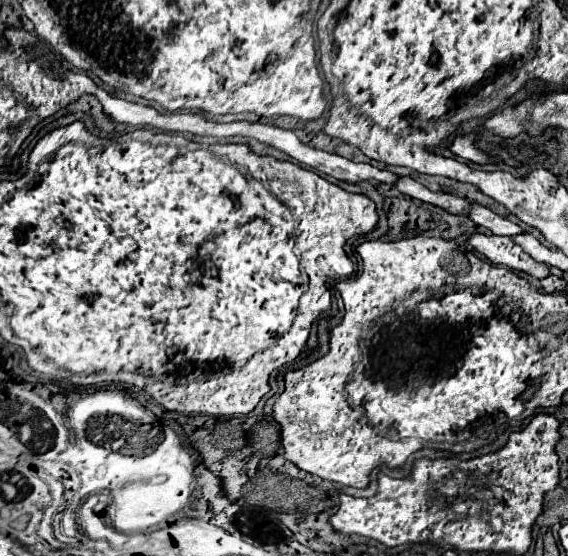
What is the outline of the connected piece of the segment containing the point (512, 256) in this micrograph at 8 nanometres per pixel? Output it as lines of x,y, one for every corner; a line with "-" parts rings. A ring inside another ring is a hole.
472,235
468,245
476,249
478,253
486,255
490,263
504,265
514,271
524,271
536,279
544,279
550,275
550,265
534,261
528,253
522,251
520,245
516,245
508,237
496,237
496,235

